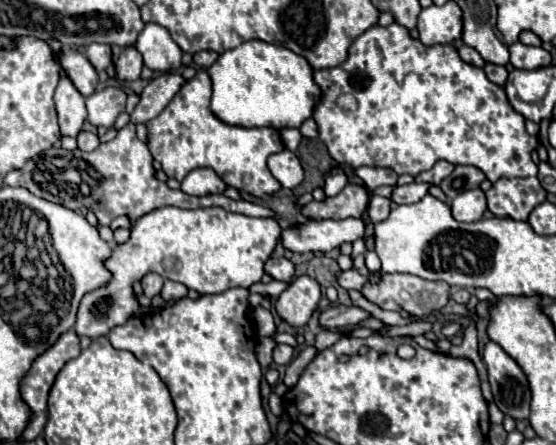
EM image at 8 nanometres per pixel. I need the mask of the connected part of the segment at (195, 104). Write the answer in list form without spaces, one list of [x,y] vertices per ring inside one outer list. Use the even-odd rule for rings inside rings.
[[[208,69],[200,70],[178,90],[162,114],[146,124],[148,148],[154,160],[162,164],[166,176],[182,182],[194,168],[212,168],[228,186],[236,188],[238,192],[258,198],[278,192],[282,186],[276,182],[276,178],[272,178],[266,160],[270,154],[284,150],[280,132],[276,128],[242,128],[224,124],[210,112],[210,106],[212,80],[210,82],[208,78]],[[244,178],[248,178],[248,182],[244,182]]]

